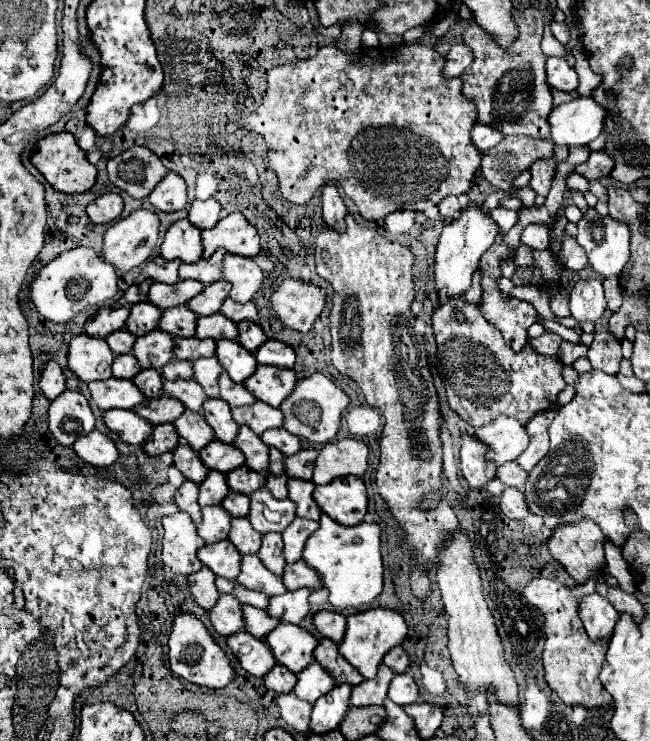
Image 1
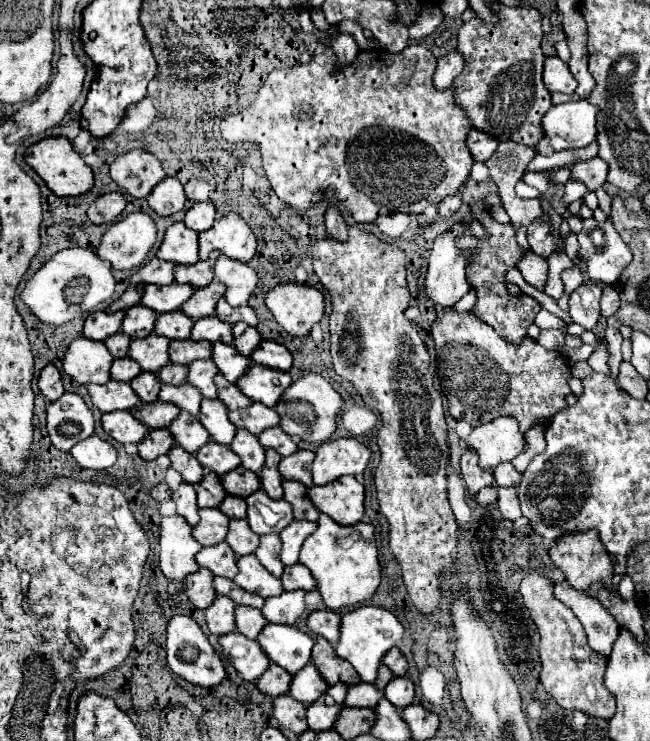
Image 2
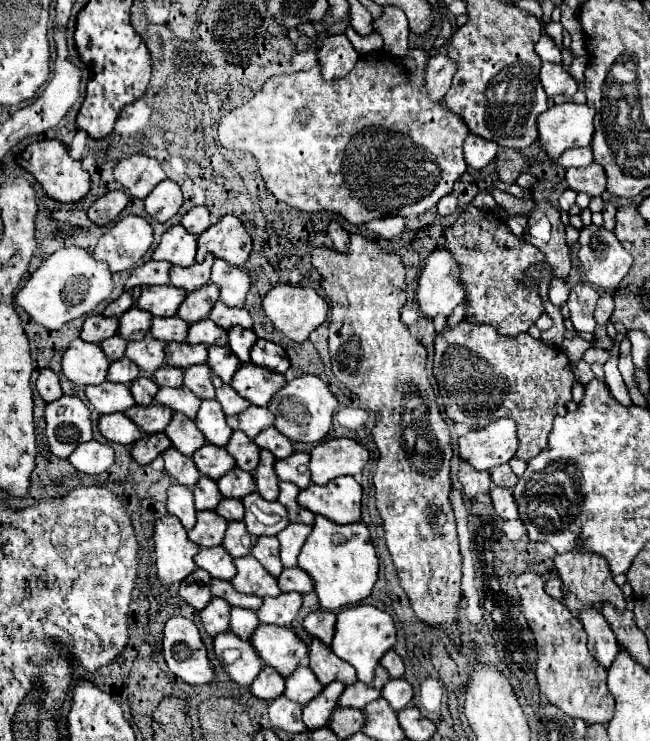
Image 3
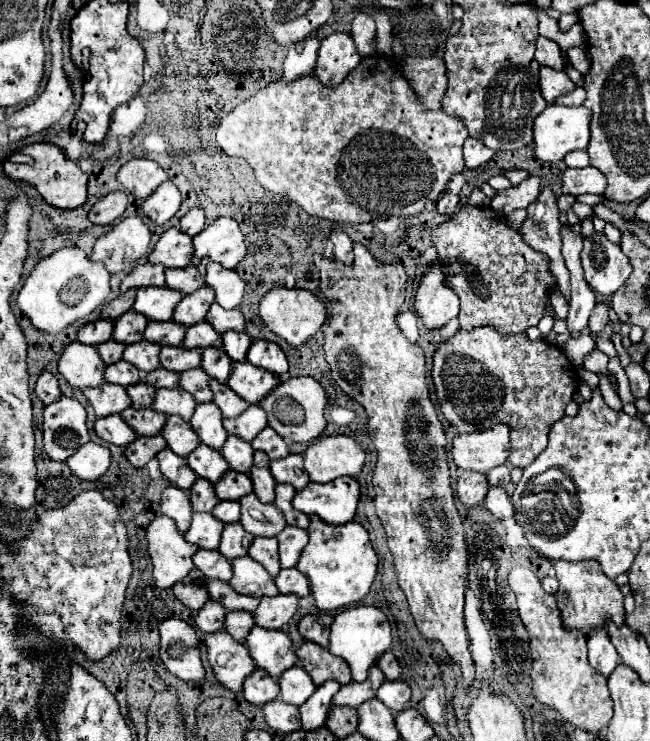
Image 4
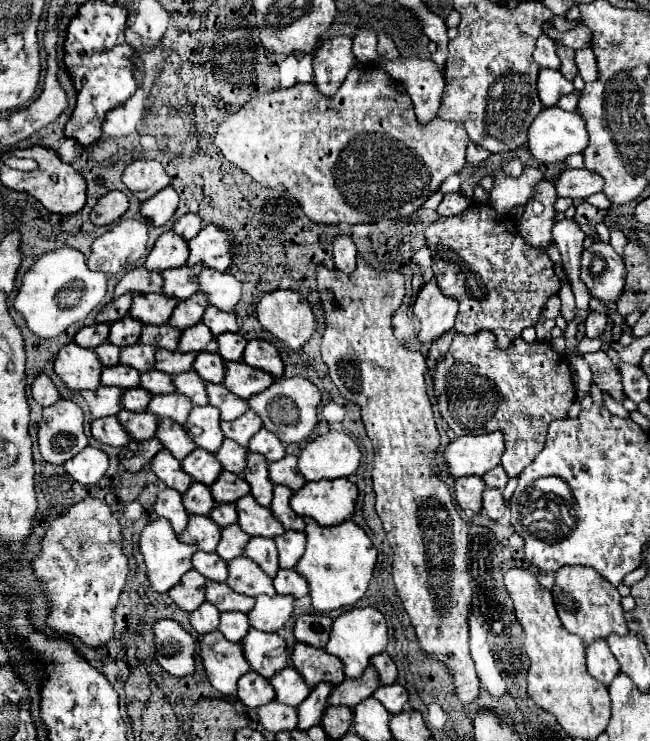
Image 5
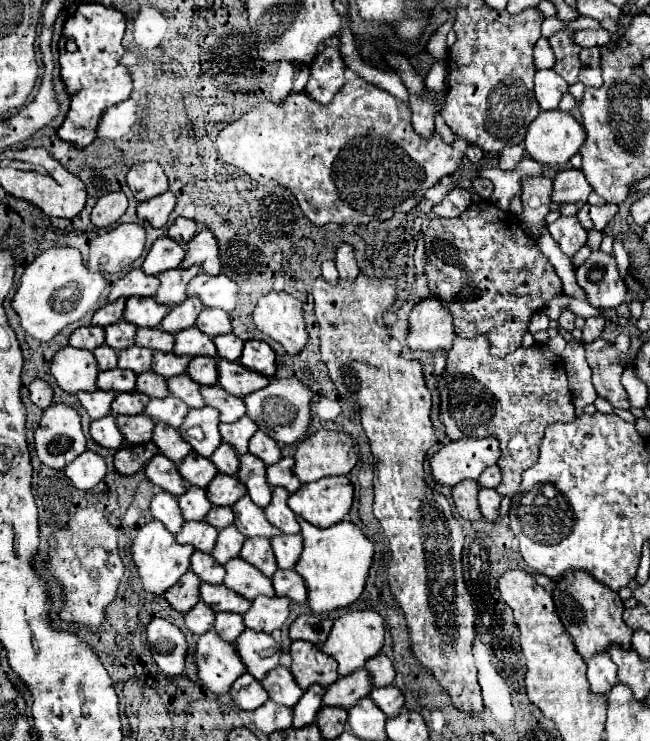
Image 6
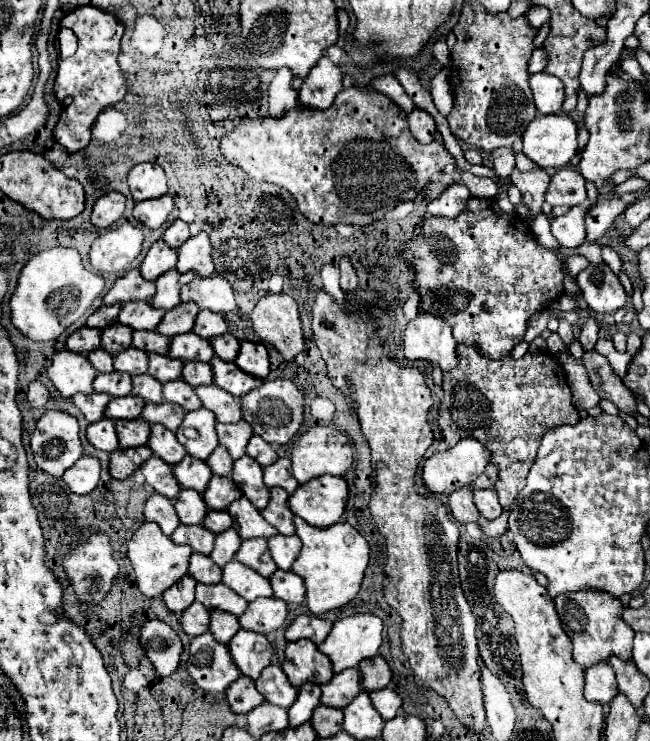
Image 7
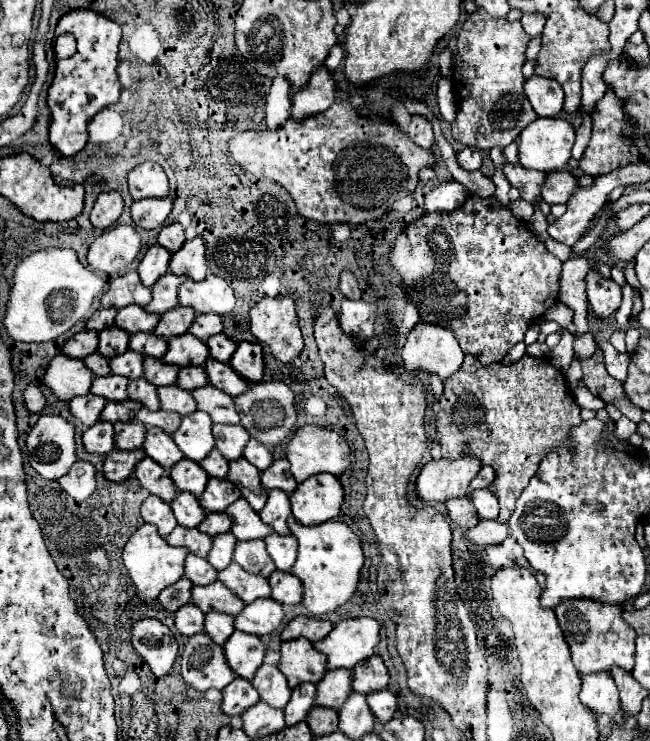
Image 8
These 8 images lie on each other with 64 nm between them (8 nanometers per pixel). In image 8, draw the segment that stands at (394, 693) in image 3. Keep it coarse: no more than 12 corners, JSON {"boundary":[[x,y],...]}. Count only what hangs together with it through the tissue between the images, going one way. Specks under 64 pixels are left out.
{"boundary":[[390,690],[368,694],[368,706],[380,724],[398,710]]}

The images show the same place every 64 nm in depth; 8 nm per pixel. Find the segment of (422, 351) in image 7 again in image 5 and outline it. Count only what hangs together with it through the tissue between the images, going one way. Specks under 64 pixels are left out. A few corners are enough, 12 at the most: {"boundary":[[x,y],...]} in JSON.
{"boundary":[[436,278],[420,288],[418,340],[432,342],[454,326],[456,300]]}

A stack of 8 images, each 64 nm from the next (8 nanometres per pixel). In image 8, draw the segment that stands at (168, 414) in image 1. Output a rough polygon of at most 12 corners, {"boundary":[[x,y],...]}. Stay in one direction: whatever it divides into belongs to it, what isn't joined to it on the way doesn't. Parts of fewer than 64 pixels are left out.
{"boundary":[[114,424],[118,450],[136,450],[144,444],[146,426]]}

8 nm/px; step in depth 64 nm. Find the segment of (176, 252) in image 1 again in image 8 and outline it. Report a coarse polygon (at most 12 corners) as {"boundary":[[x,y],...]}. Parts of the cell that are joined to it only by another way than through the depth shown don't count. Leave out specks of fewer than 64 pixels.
{"boundary":[[150,246],[138,266],[142,284],[150,288],[166,274],[172,252]]}

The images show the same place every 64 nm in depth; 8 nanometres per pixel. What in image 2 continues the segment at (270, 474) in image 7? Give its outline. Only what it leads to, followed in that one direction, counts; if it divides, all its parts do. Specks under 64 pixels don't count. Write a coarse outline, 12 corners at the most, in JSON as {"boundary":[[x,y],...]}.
{"boundary":[[298,450],[282,458],[278,470],[286,480],[312,486],[314,452]]}

